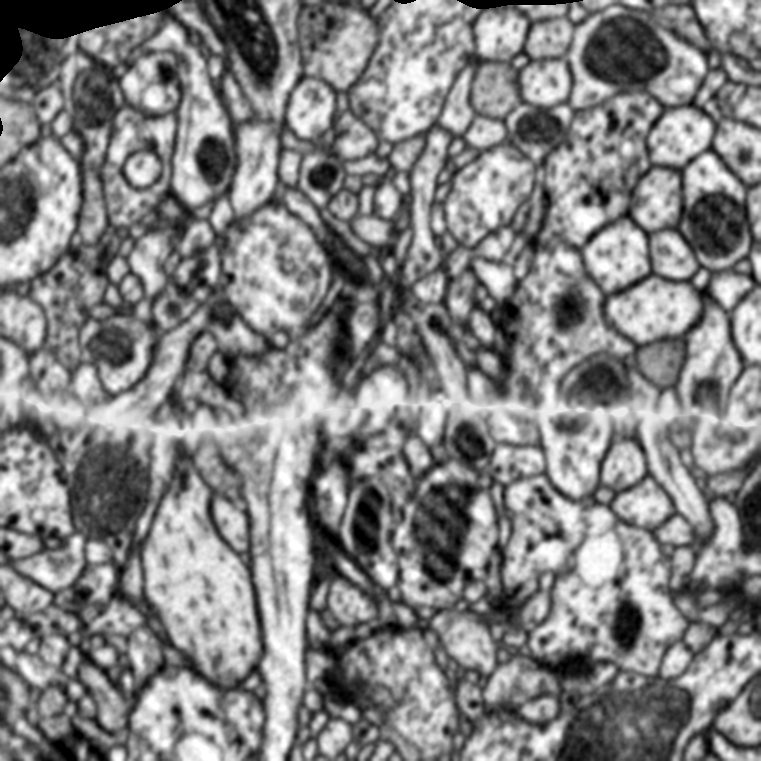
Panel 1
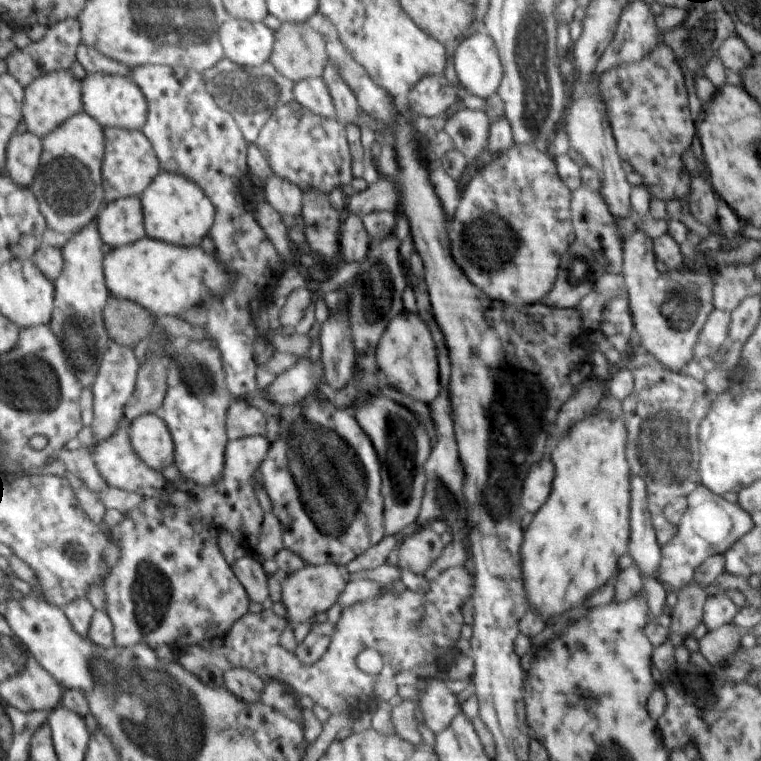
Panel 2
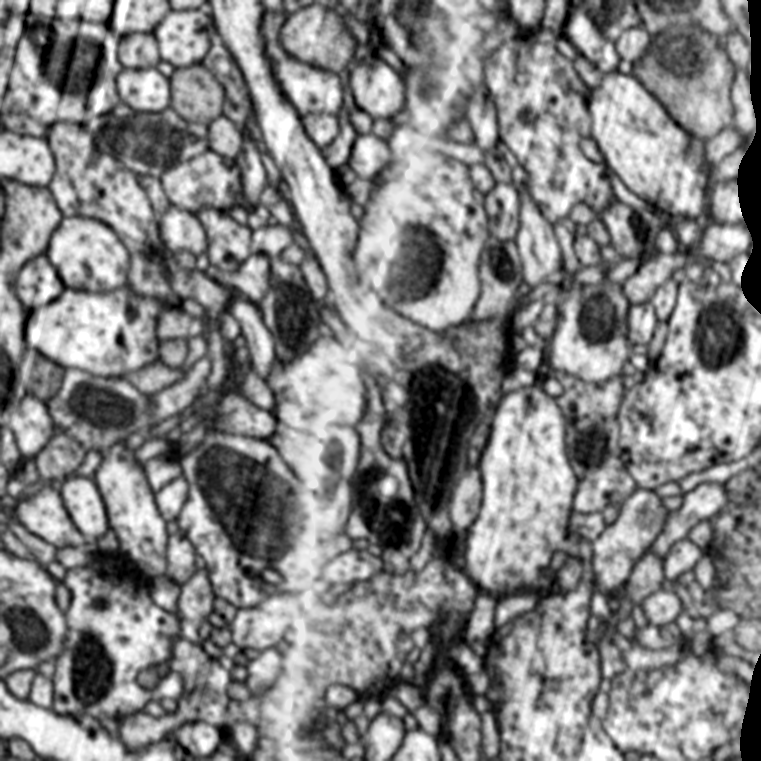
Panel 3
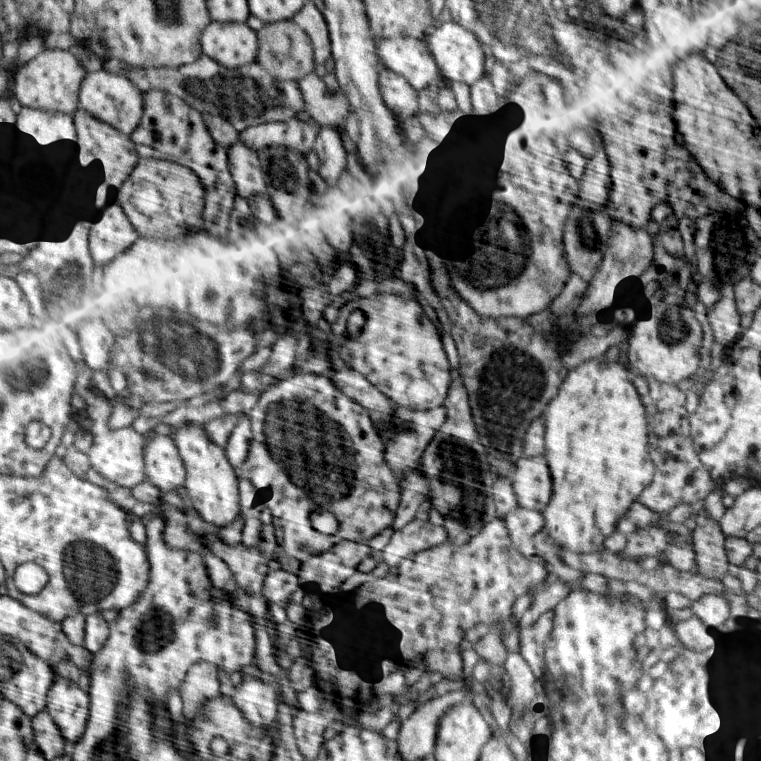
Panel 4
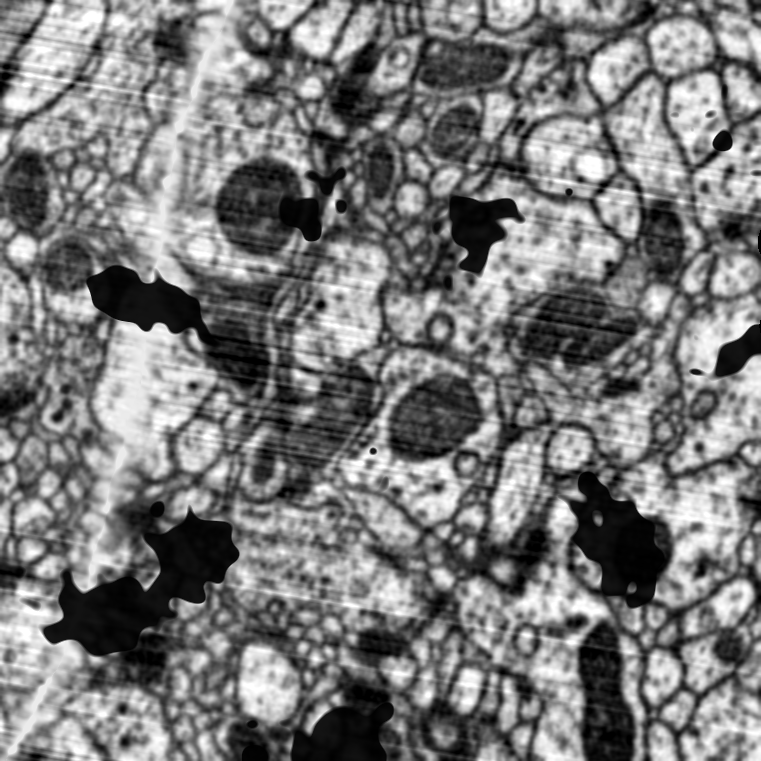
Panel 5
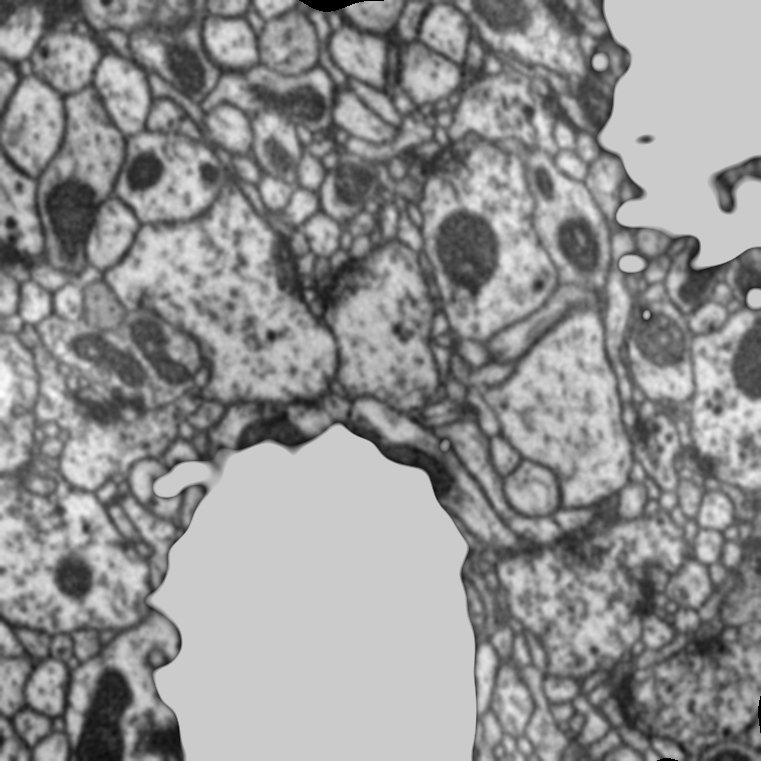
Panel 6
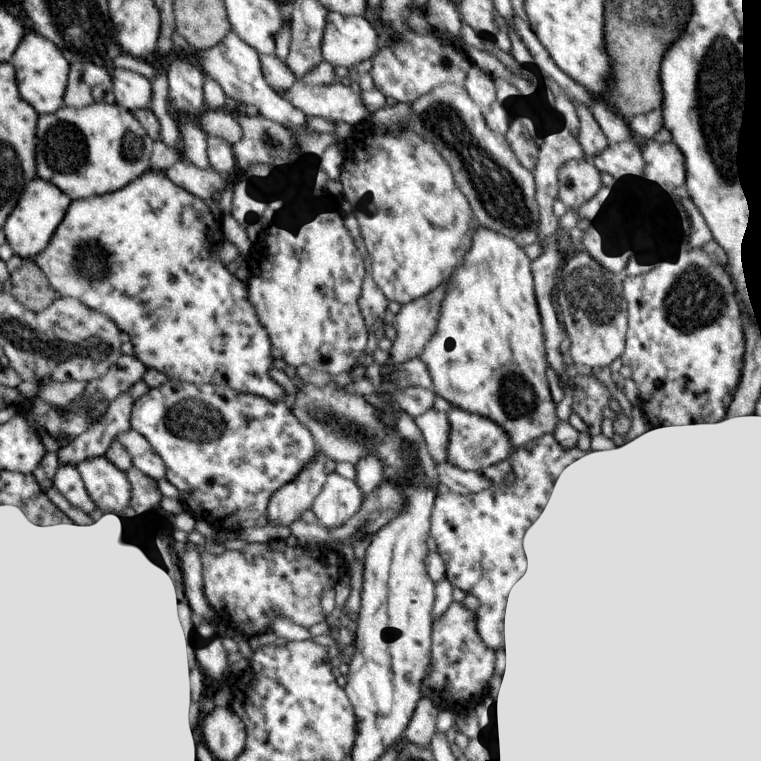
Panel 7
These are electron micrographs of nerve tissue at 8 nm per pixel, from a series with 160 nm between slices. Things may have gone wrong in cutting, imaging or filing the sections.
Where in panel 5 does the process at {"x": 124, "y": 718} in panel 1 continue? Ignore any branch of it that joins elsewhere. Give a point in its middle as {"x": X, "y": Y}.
{"x": 31, "y": 459}

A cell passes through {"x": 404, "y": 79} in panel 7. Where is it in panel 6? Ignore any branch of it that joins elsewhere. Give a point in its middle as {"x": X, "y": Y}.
{"x": 500, "y": 106}

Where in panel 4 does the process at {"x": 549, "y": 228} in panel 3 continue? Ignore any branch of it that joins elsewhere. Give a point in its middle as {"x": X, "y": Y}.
{"x": 630, "y": 253}

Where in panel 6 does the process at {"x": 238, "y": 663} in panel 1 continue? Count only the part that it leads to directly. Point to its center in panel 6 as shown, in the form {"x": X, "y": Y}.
{"x": 562, "y": 408}

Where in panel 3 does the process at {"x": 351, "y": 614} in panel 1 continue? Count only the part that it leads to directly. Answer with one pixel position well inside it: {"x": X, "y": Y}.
{"x": 357, "y": 565}

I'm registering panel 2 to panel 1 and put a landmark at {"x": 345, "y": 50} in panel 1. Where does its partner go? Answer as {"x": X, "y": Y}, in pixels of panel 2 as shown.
{"x": 449, "y": 10}

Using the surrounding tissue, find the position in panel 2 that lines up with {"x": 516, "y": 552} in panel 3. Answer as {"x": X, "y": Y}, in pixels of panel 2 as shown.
{"x": 574, "y": 545}

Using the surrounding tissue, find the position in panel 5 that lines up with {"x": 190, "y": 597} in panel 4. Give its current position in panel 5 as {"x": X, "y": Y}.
{"x": 536, "y": 571}

